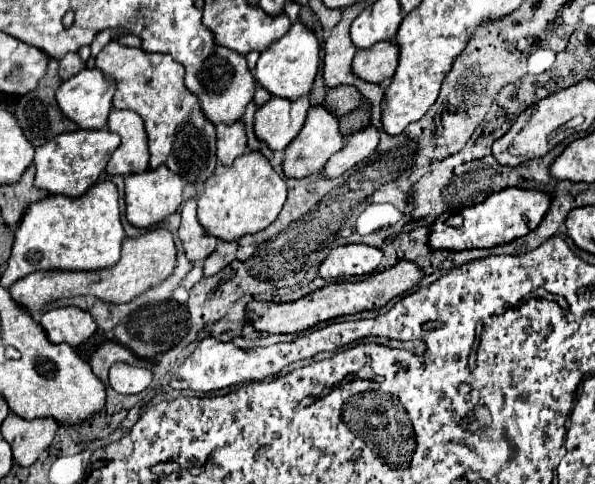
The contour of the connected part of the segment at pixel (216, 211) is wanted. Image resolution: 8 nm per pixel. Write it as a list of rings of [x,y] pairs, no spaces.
[[[249,151],[233,165],[215,167],[213,177],[205,181],[203,193],[197,197],[197,217],[209,235],[223,241],[235,241],[247,233],[269,227],[279,215],[287,197],[287,187],[261,151]]]

